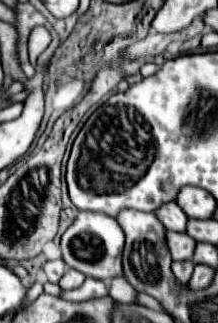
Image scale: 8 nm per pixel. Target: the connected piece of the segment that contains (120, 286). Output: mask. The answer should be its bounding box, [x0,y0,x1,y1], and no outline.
[108,277,136,303]

